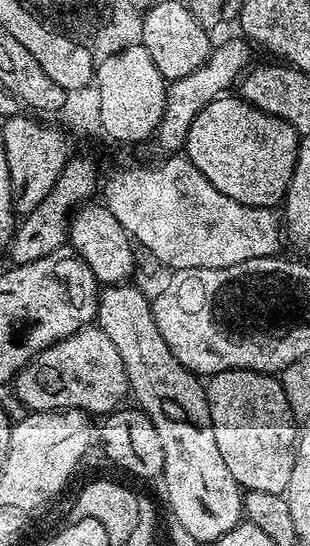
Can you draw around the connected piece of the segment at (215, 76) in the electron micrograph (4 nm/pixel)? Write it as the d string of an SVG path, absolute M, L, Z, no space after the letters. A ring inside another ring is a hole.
M242 38L239 39L227 39L220 47L218 44L207 60L197 69L193 69L193 73L180 79L170 80L166 84L164 112L161 113L160 121L153 134L156 149L163 151L159 153L182 152L187 142L189 125L193 125L193 117L197 117L197 113L201 109L205 109L205 105L209 105L209 101L218 99L220 95L224 94L230 88L227 86L231 82L234 84L248 70L249 64L252 62L252 60L250 61L252 48Z

